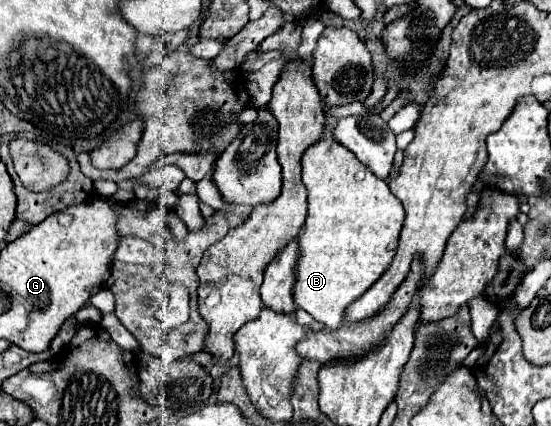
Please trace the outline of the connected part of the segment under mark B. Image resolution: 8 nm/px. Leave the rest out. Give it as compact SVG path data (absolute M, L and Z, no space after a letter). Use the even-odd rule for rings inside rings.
M327 131L319 143L307 149L303 155L303 185L307 189L307 219L303 225L299 241L299 259L295 267L295 285L293 285L293 301L297 307L305 309L315 321L323 323L329 331L335 331L345 317L345 309L361 297L391 265L391 259L397 249L399 231L403 227L405 211L401 201L389 191L389 185L375 177L369 169L363 169L355 155L343 145L335 145L331 141L331 133Z

